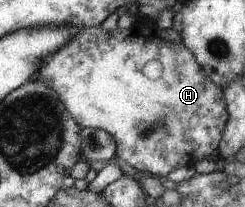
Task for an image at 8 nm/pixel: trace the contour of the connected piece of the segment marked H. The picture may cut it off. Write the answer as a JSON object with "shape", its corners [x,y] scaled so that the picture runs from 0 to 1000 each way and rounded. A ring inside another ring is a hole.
{"shape":[[[559,111],[555,126],[518,140],[494,145],[478,135],[457,150],[433,150],[408,126],[339,130],[327,159],[298,179],[257,237],[233,242],[180,314],[171,309],[171,324],[147,348],[147,377],[184,391],[216,435],[229,435],[282,551],[294,551],[294,565],[335,618],[371,614],[388,628],[441,633],[473,671],[473,749],[494,773],[506,773],[563,826],[608,831],[608,841],[624,841],[649,865],[673,860],[690,831],[718,812],[792,802],[808,773],[820,778],[845,754],[861,754],[894,715],[931,589],[935,551],[927,498],[914,478],[914,440],[849,362],[833,357],[833,333],[800,295],[796,266],[755,222],[735,164],[706,135],[592,130],[576,111]]]}

